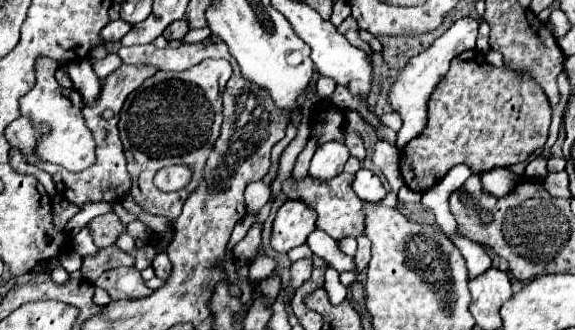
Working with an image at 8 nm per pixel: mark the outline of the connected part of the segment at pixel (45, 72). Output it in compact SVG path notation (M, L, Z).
M42 59L42 81L44 81L42 83L42 105L48 105L48 101L54 103L54 99L56 99L56 121L42 121L50 127L50 131L40 137L34 153L38 159L42 159L46 163L60 165L68 171L82 171L96 161L96 143L94 143L92 133L88 131L88 127L84 123L80 93L76 89L72 89L72 91L68 91L68 97L66 97L66 91L58 85L58 81L54 83L54 71L56 69L58 69L56 61Z

